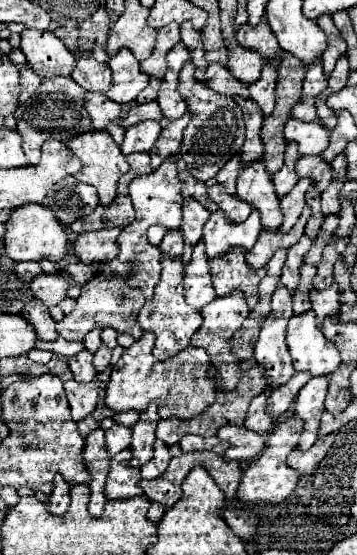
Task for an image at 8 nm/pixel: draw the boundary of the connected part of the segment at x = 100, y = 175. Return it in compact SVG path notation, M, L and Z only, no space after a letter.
M88 131L68 141L68 147L84 163L76 179L80 183L96 187L102 205L112 203L112 199L116 197L118 179L120 175L124 175L124 171L128 171L128 163L126 157L120 153L120 147L110 137L110 133Z

